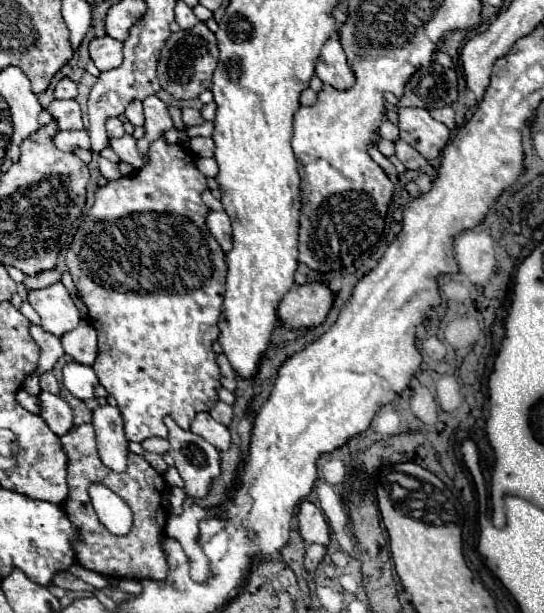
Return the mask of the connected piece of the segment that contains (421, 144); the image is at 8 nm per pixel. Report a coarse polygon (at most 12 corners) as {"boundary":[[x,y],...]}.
{"boundary":[[397,108],[399,140],[433,160],[449,128],[425,108]]}

